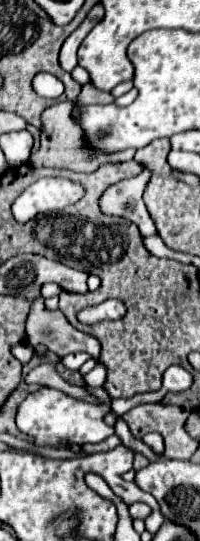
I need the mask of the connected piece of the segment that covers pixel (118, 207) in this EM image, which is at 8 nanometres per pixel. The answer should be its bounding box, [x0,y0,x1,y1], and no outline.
[100,174,158,236]

